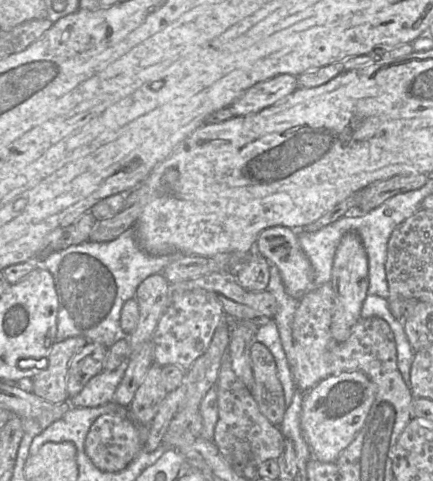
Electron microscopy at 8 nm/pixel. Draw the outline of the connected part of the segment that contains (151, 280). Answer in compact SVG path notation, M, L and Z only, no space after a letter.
M161 273L151 275L140 283L134 299L139 305L139 319L127 336L131 352L152 340L158 322L171 301L170 282Z

